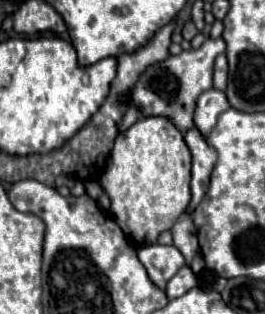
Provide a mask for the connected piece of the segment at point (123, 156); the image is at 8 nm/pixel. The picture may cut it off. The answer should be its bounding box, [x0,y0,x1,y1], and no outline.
[100,118,192,248]

